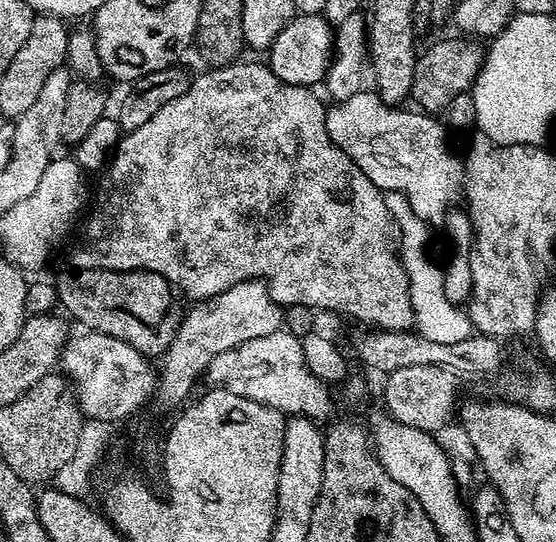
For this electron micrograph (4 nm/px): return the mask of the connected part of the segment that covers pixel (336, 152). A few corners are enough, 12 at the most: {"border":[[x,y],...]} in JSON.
{"border":[[204,69],[133,128],[75,270],[415,317],[312,87]]}

